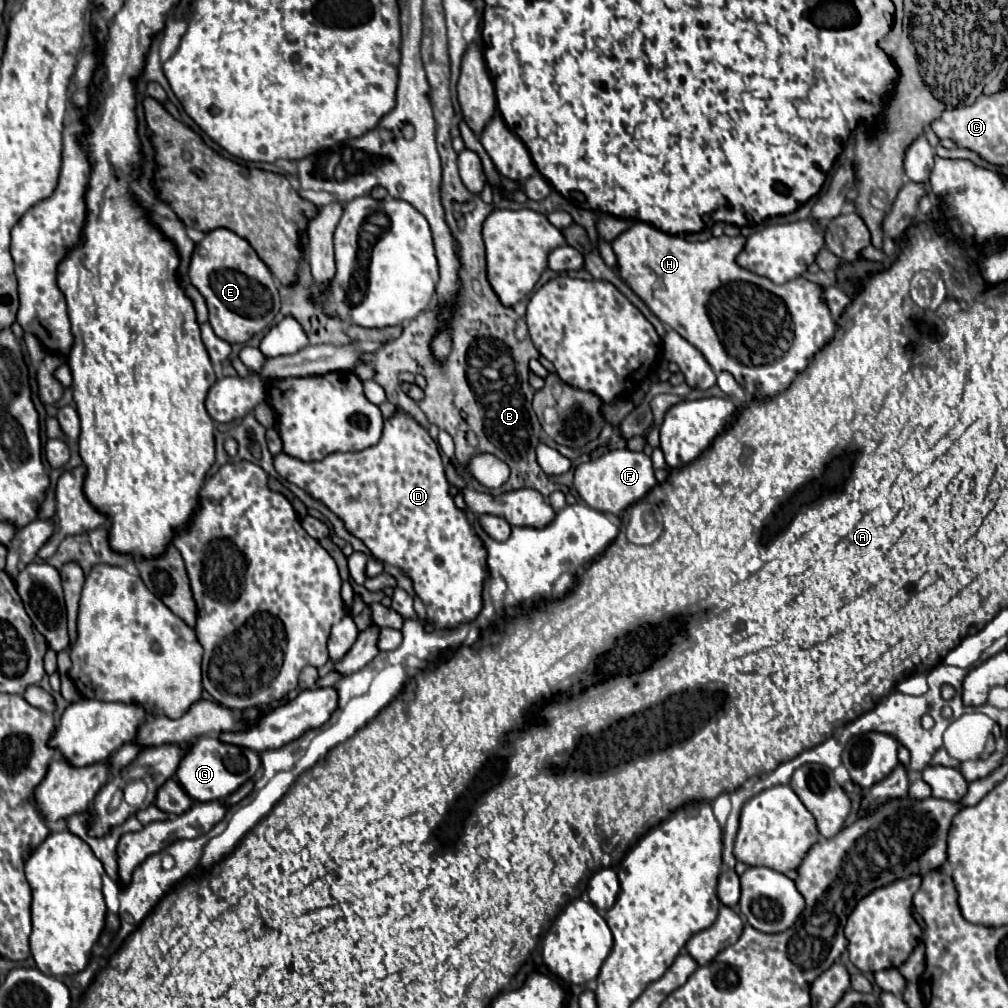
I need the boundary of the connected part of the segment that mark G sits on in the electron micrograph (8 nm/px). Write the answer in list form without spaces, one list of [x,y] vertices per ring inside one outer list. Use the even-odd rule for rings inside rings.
[[[196,737],[186,745],[186,753],[176,769],[176,779],[182,789],[198,803],[220,801],[234,793],[242,783],[252,779],[260,767],[260,759],[252,749],[230,745],[218,737]]]

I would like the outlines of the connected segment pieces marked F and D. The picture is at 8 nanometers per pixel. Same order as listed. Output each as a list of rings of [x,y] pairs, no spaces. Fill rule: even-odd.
[[[628,449],[608,451],[598,459],[578,465],[574,471],[574,489],[578,491],[582,501],[596,511],[608,511],[618,517],[624,513],[628,505],[640,501],[654,485],[656,485],[656,477],[654,477],[652,461],[642,451],[640,453]]]
[[[396,409],[396,413],[384,421],[382,437],[374,447],[354,453],[332,453],[326,459],[312,463],[278,453],[274,455],[274,469],[280,477],[298,485],[312,499],[324,503],[332,513],[336,513],[342,519],[346,531],[358,537],[376,559],[398,567],[412,581],[416,595],[426,605],[428,619],[438,631],[452,631],[480,615],[484,607],[484,581],[488,579],[486,547],[474,533],[466,513],[456,507],[454,497],[448,491],[450,483],[438,443],[410,413]]]

